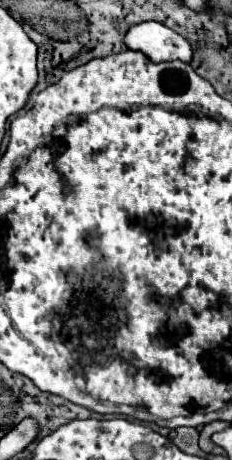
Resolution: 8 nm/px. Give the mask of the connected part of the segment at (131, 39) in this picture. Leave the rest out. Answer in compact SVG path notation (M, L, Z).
M144 21L130 25L128 31L124 33L124 45L132 51L144 53L154 63L172 59L190 63L192 57L190 43L182 35L178 35L176 31L168 29L158 21Z

